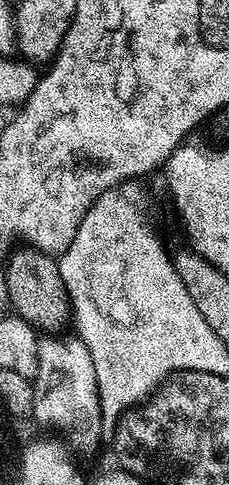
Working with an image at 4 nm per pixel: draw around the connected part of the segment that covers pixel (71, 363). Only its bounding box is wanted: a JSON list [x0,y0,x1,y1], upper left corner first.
[33,334,105,453]

